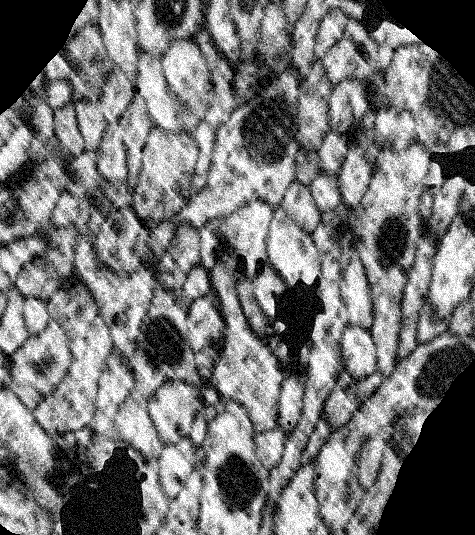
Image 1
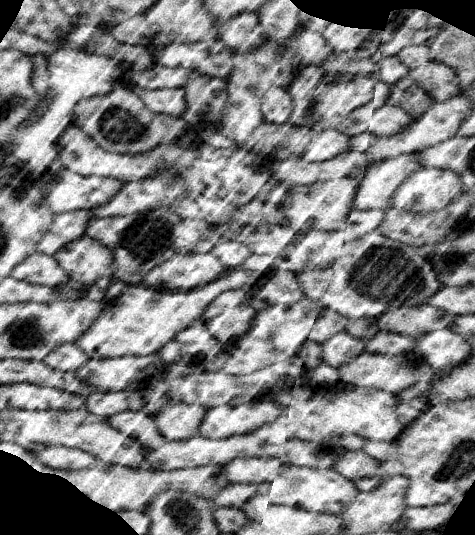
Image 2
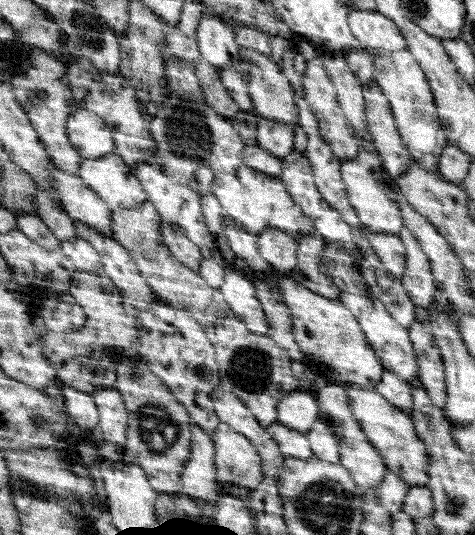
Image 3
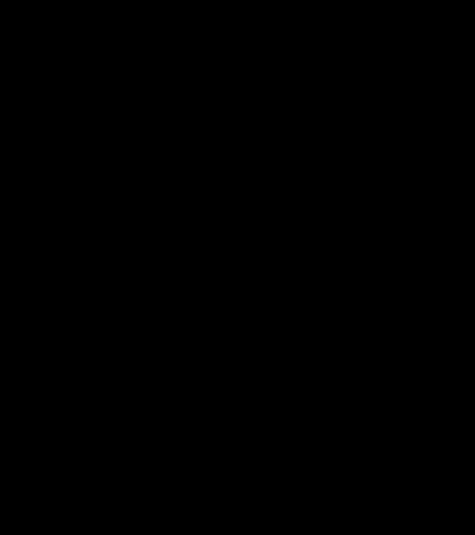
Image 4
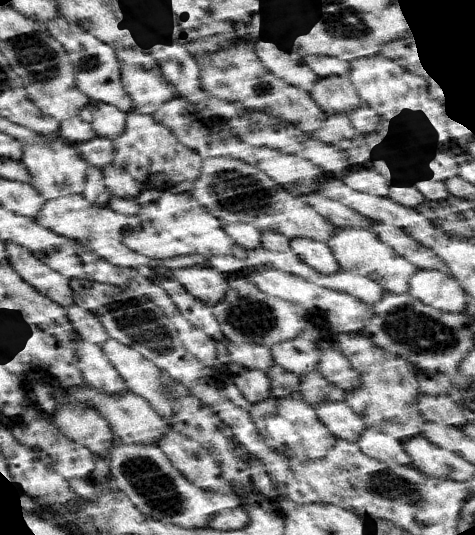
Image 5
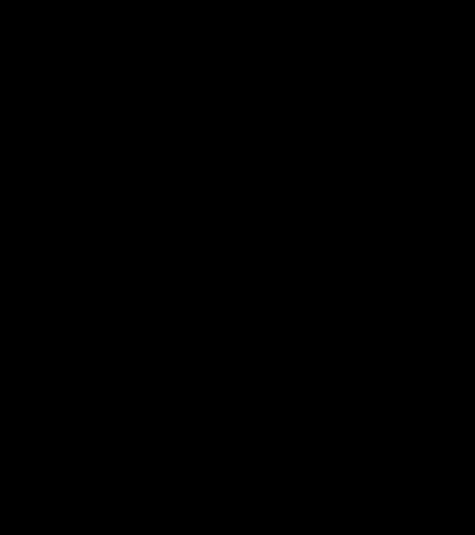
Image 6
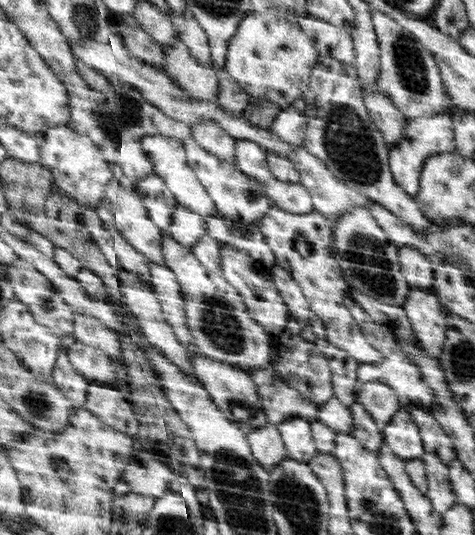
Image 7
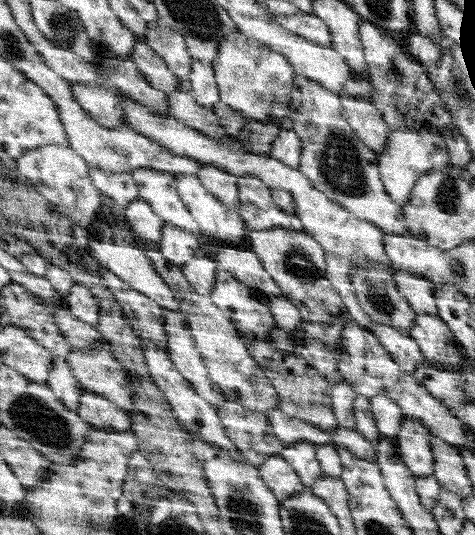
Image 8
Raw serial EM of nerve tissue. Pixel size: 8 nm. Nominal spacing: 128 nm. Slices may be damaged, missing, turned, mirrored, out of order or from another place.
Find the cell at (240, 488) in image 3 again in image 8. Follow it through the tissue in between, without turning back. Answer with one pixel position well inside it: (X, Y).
(277, 474)

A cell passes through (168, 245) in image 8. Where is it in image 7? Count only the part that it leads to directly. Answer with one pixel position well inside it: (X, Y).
(187, 228)

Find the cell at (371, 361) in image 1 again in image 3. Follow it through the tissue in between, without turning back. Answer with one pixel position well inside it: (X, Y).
(390, 249)

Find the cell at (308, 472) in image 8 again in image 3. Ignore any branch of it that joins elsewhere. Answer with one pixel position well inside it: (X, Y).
(290, 444)

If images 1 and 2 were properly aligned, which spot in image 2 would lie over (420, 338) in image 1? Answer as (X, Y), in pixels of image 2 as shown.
(208, 485)

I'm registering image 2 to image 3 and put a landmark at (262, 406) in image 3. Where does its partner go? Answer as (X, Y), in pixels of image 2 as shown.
(101, 234)

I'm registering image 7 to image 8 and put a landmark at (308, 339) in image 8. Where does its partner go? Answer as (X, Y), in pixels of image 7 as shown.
(308, 316)

